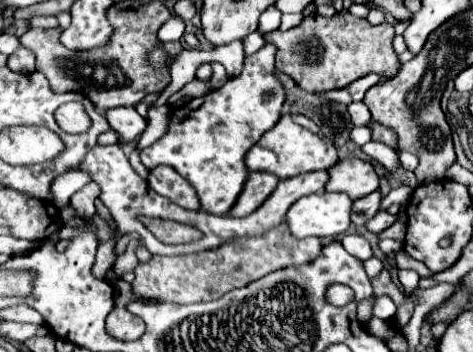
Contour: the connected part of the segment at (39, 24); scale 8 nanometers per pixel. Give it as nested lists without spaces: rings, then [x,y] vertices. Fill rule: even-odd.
[[[34,16],[28,22],[30,28],[58,28],[58,20],[54,16]]]

